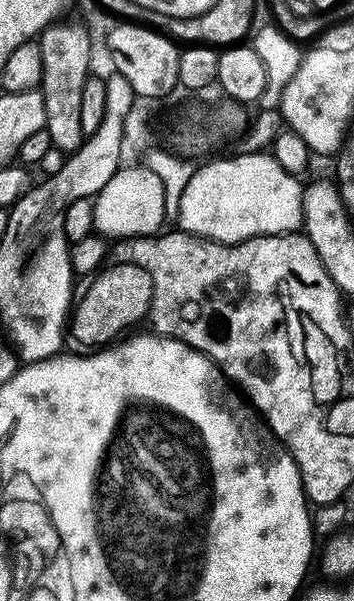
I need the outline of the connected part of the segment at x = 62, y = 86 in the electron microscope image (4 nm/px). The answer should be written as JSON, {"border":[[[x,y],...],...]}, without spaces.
{"border":[[[57,20],[41,31],[36,48],[41,54],[39,89],[45,105],[44,130],[49,133],[49,141],[56,149],[73,152],[83,141],[79,107],[83,101],[83,84],[91,74],[89,57],[93,54],[93,42],[79,23]]]}

